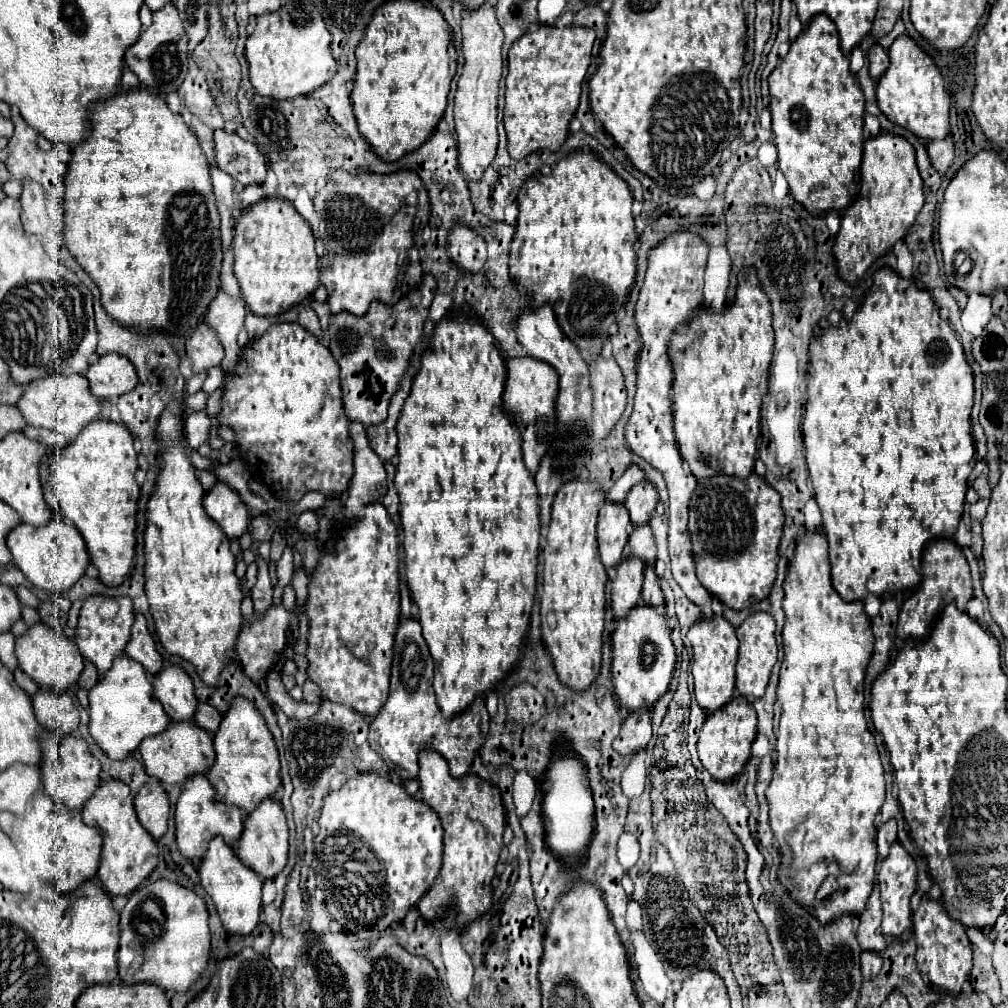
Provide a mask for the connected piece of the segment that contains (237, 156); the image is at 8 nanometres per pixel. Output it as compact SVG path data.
M215 130L217 168L233 176L241 184L261 184L267 174L267 162L255 142L243 140L239 134Z

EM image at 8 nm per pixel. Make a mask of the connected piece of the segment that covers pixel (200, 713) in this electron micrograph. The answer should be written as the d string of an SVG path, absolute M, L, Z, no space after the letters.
M199 702L199 708L197 708L197 714L195 714L195 724L201 726L203 730L215 734L217 732L217 726L221 724L221 714L217 714L215 708L211 708L209 704L205 702Z

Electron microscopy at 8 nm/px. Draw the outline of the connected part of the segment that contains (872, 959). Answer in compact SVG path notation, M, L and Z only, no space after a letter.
M865 950L861 954L861 972L865 978L873 978L881 970L881 964L883 964L881 954L871 952L871 950Z

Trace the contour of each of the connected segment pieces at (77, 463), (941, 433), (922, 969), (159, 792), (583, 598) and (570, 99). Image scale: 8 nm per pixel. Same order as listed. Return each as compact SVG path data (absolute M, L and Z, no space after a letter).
M97 420L91 422L87 428L81 430L81 434L69 442L65 450L61 450L59 460L53 466L51 476L47 476L47 466L43 466L43 488L51 490L55 494L55 502L59 504L59 510L63 516L75 522L77 530L81 532L83 540L87 542L87 550L91 556L91 562L99 570L99 580L105 586L119 586L133 570L135 566L135 528L137 528L137 500L141 494L141 486L135 478L139 470L137 464L137 452L133 448L133 436L123 424L115 424L109 420Z
M883 268L875 274L873 292L865 298L863 306L857 310L851 322L841 320L837 328L823 332L821 338L815 338L809 348L809 400L805 406L803 420L803 444L807 450L807 466L815 492L817 506L823 514L823 526L829 540L829 558L831 558L831 576L833 588L847 602L865 600L867 594L883 596L895 594L901 590L915 590L921 584L921 556L927 544L935 540L951 540L957 524L963 514L967 478L975 466L975 446L971 436L971 406L973 406L973 372L965 360L963 346L957 340L949 322L945 322L933 306L931 294L921 290L911 280L901 278L891 268Z
M923 898L919 908L913 912L913 934L917 938L915 962L921 976L925 976L933 986L943 988L951 994L959 994L963 984L969 980L971 972L971 944L965 934L965 926L949 918L941 902Z
M149 780L135 796L137 818L143 828L153 836L161 838L167 832L169 820L169 800L165 790L157 780Z
M573 480L555 496L547 546L543 548L541 630L547 654L559 680L571 690L587 690L597 678L603 660L603 618L607 572L599 560L595 524L605 494L597 484Z
M537 26L525 32L509 48L509 74L505 90L505 130L509 154L523 160L533 152L557 152L569 136L569 122L575 116L581 84L591 64L595 32L583 26Z

